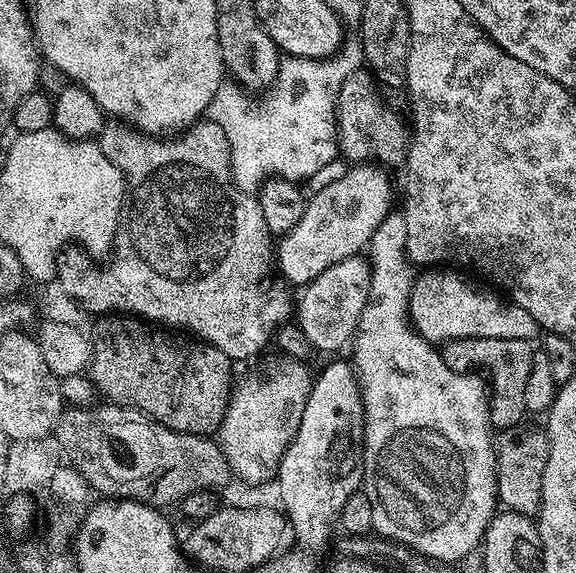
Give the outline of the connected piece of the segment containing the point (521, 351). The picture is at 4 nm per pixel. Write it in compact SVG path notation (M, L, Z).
M452 338L451 341L442 343L441 353L449 368L462 374L477 369L487 370L486 377L493 391L489 398L491 425L496 431L513 428L524 421L523 417L528 413L525 408L525 383L529 380L533 356L537 353L536 347L531 342L500 338Z

